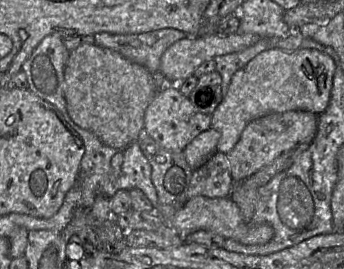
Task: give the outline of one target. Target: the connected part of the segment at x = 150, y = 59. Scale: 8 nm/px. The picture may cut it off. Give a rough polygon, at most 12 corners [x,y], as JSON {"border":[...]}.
{"border":[[165,28],[94,35],[97,46],[160,71],[163,53],[188,35]]}

